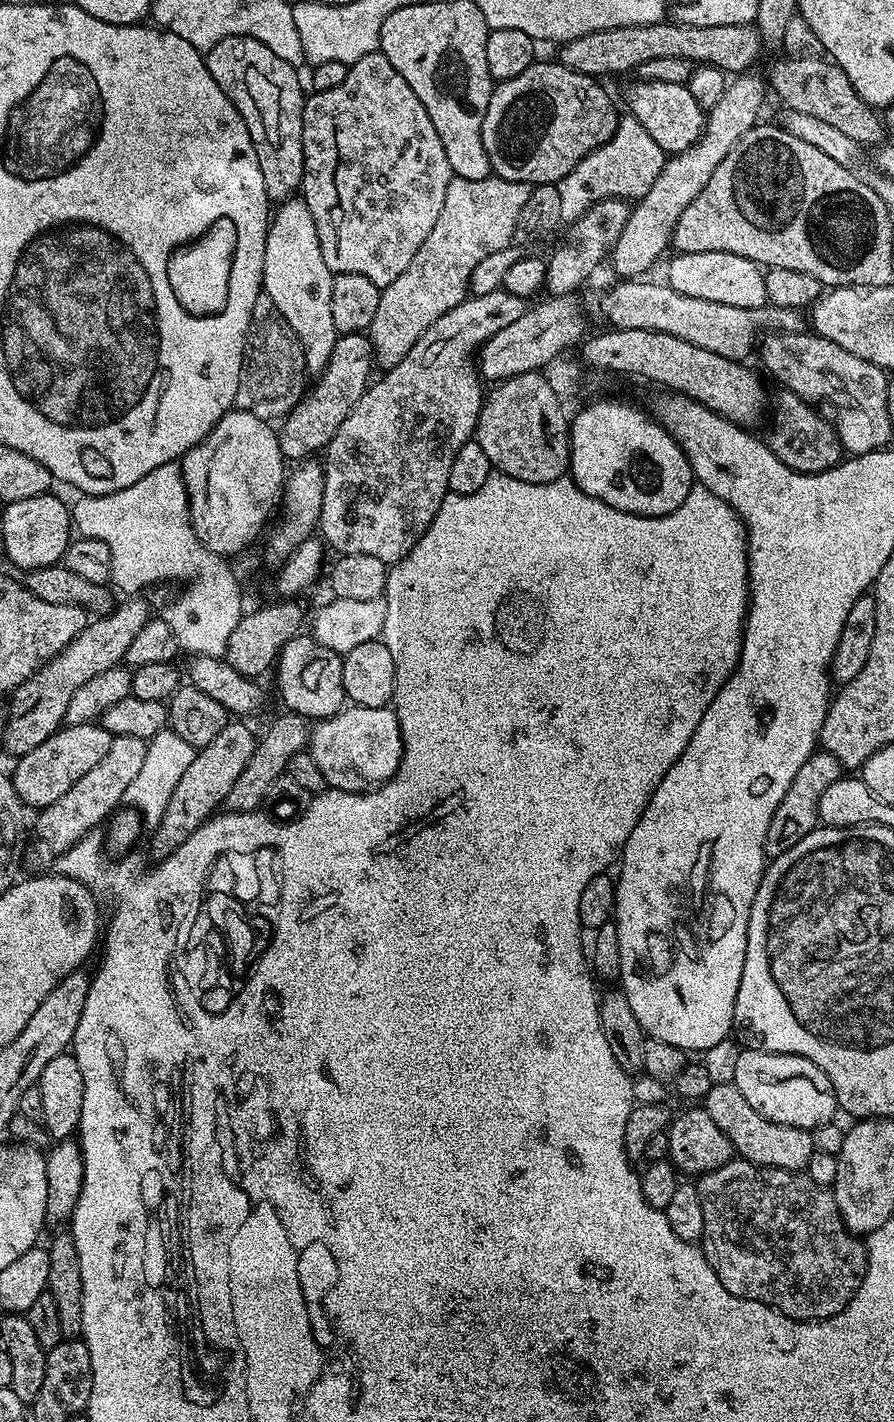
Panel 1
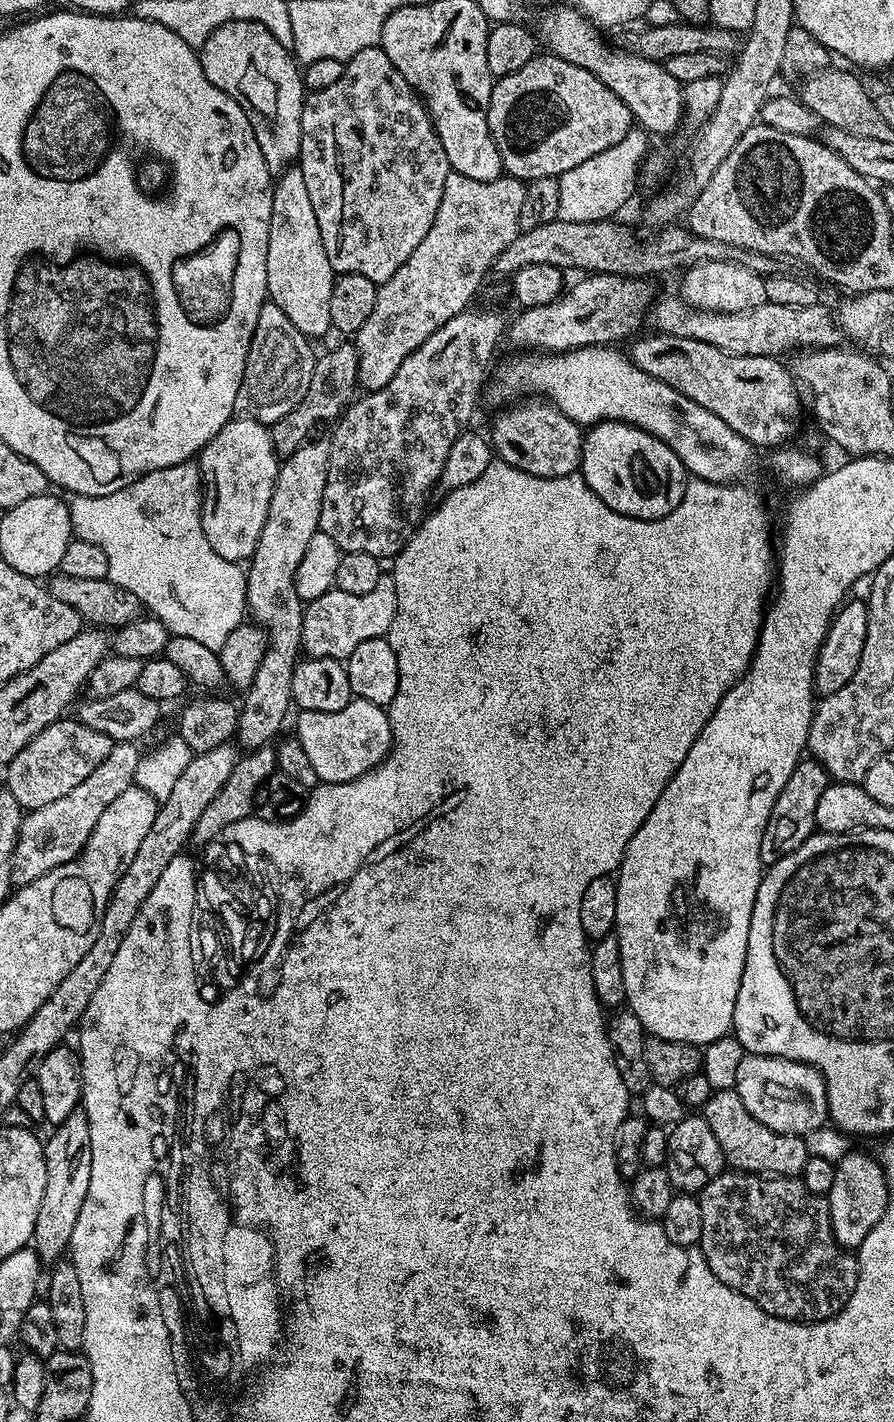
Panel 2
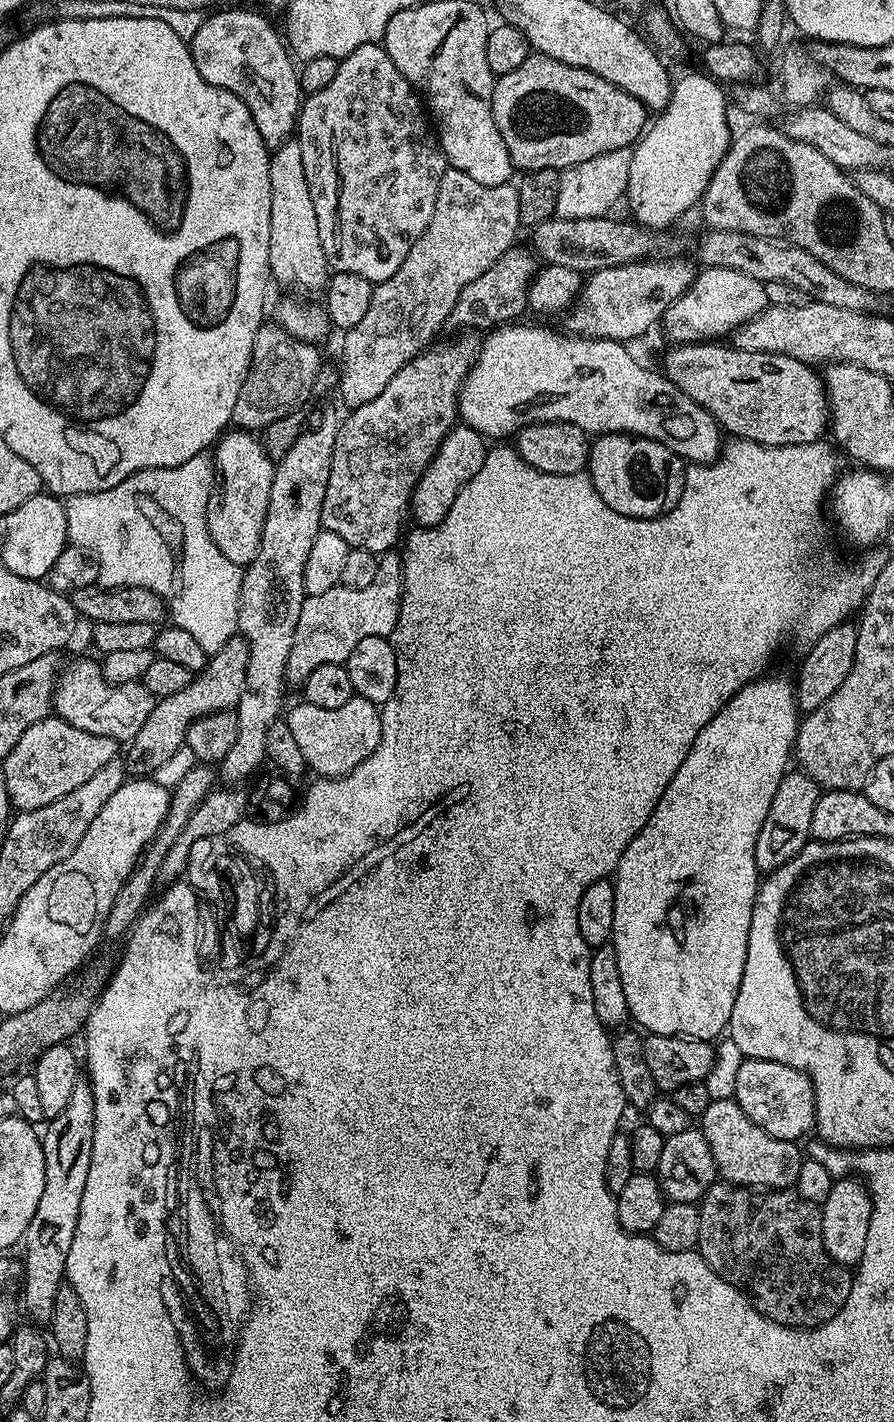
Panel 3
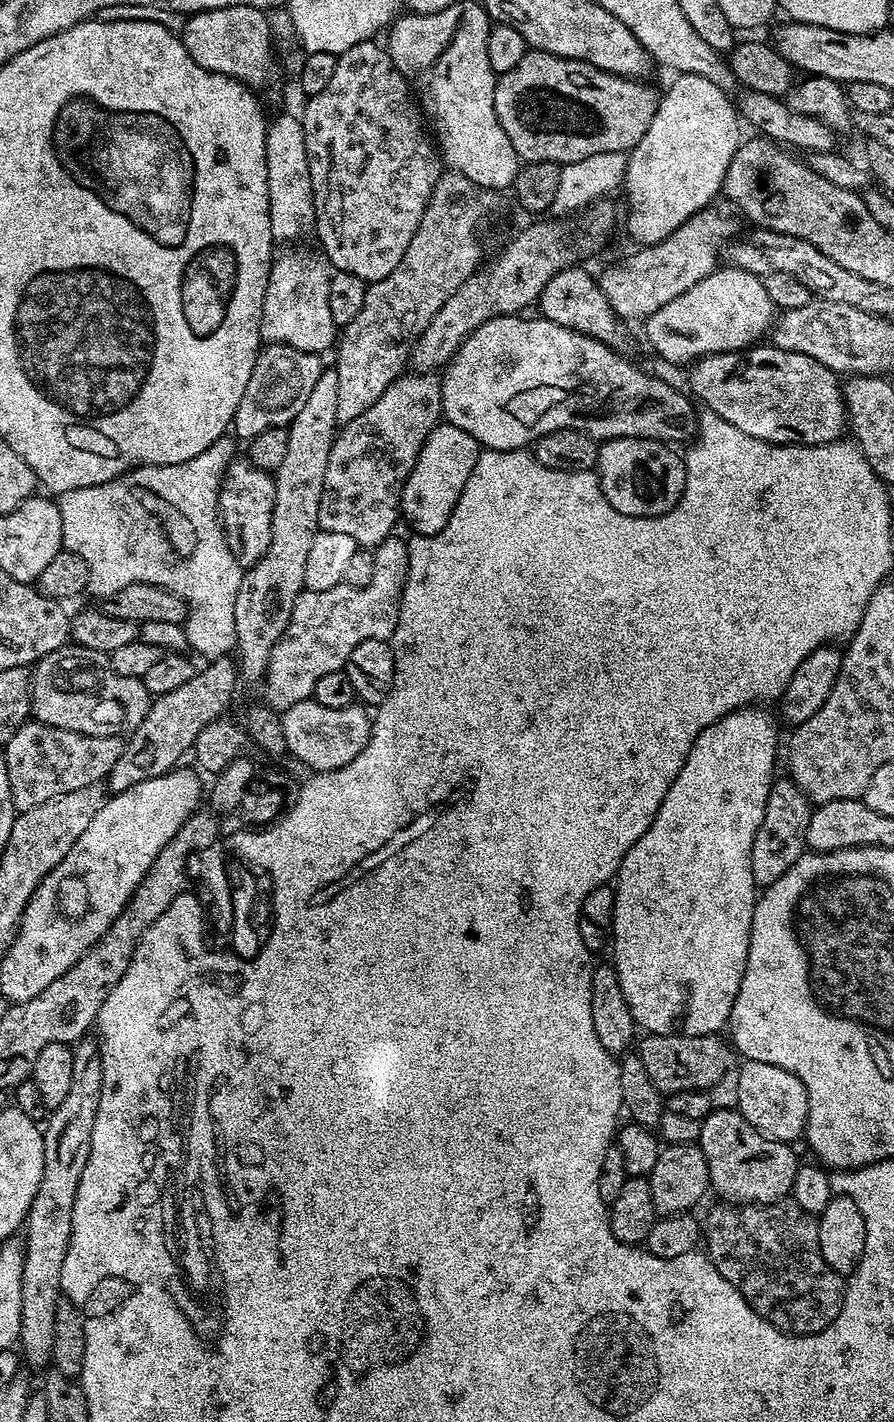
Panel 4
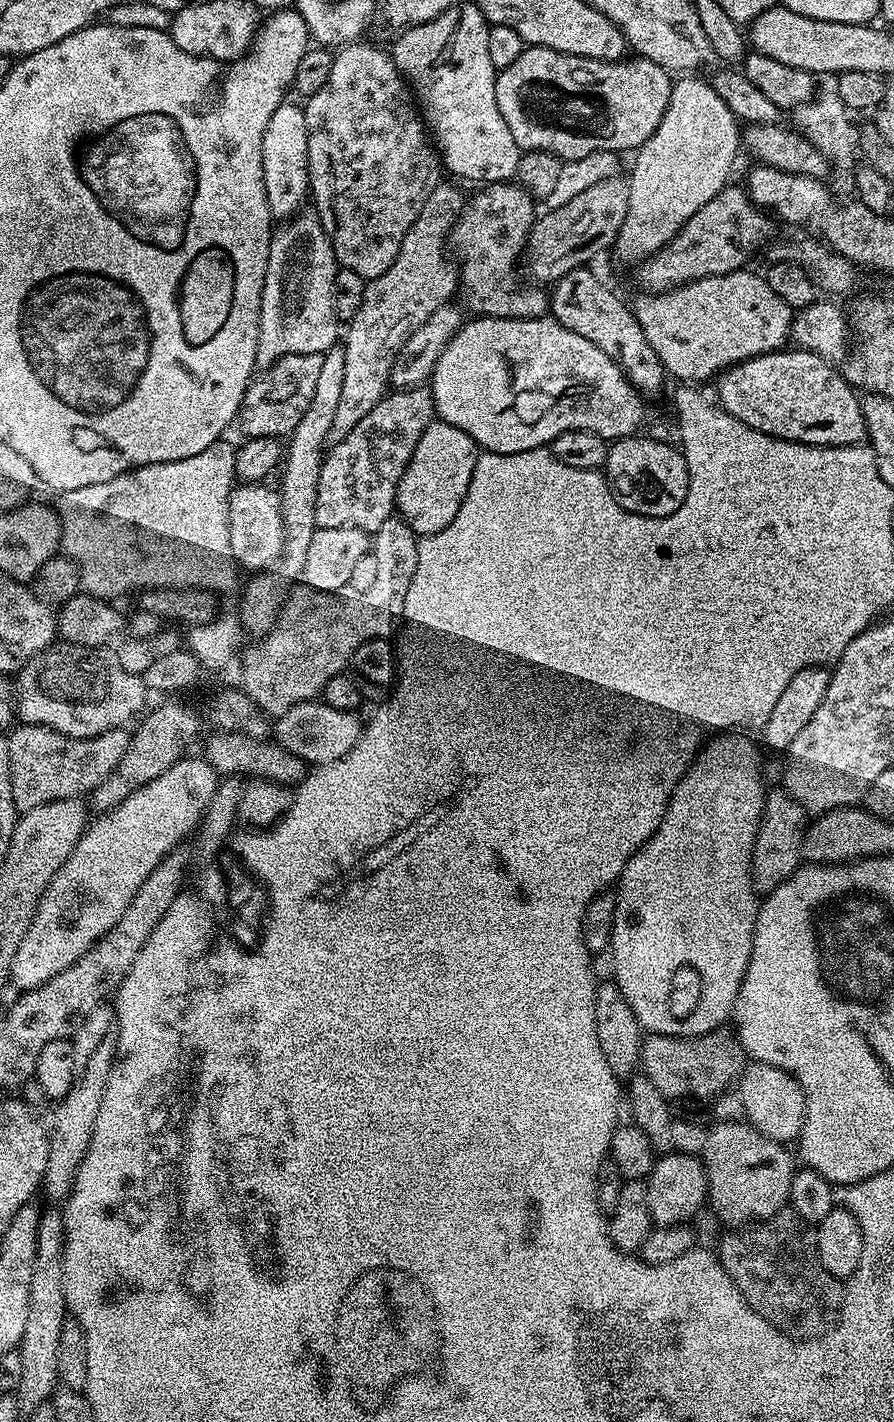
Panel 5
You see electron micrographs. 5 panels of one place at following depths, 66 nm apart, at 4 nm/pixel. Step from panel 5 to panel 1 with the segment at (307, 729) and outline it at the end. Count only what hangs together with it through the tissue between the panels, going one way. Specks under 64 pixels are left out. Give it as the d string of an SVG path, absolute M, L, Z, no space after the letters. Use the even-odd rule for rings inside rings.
M391 707L358 708L343 710L315 721L310 732L310 751L328 788L347 792L371 792L391 780L404 757L404 743L398 718Z

